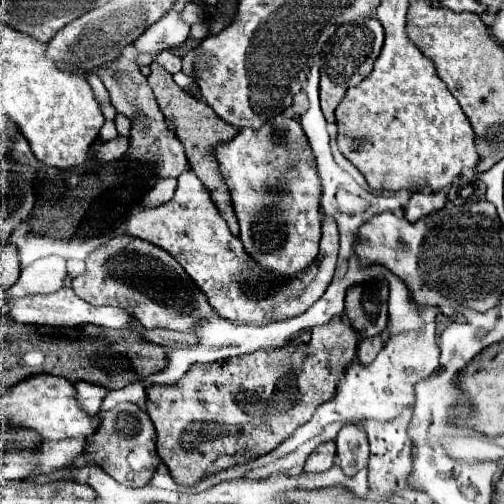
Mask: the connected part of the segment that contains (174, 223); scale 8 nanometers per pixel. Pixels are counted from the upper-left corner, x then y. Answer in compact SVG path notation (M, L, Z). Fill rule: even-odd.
M187 169L177 181L179 185L175 197L161 207L141 209L133 213L127 221L127 233L169 251L191 275L197 287L201 287L201 291L207 295L209 303L221 317L243 325L265 325L269 321L281 321L301 315L325 293L333 279L339 253L339 231L335 219L323 217L323 237L317 263L313 263L309 271L297 277L277 279L277 275L259 269L257 263L253 263L249 255L245 255L241 239L233 237L229 227L225 227L225 221L221 219L221 215L217 215L213 203L209 203L209 195L205 195L205 187L201 187L201 181L193 171Z

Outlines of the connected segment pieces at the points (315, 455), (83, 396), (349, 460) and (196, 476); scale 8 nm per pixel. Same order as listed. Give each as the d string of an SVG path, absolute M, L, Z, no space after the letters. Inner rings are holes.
M335 443L319 445L305 463L307 473L321 473L327 471L335 463Z
M77 383L77 399L87 415L97 415L109 389L93 383Z
M345 425L337 435L337 463L347 477L353 477L357 471L367 467L369 461L369 443L363 427Z
M333 319L327 325L311 329L309 341L305 343L283 347L277 353L255 351L253 355L243 355L241 359L197 365L189 369L189 375L185 375L181 383L149 387L147 413L157 431L157 453L167 465L173 481L193 487L209 475L215 475L227 467L245 465L251 459L273 451L287 437L291 437L299 425L313 417L317 405L335 397L341 375L357 357L357 345L359 335L353 333L343 319Z

